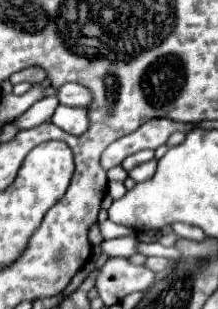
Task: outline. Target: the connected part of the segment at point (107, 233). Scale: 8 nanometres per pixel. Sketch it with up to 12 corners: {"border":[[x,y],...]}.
{"border":[[101,223],[103,239],[135,235],[133,229],[111,223]]}

